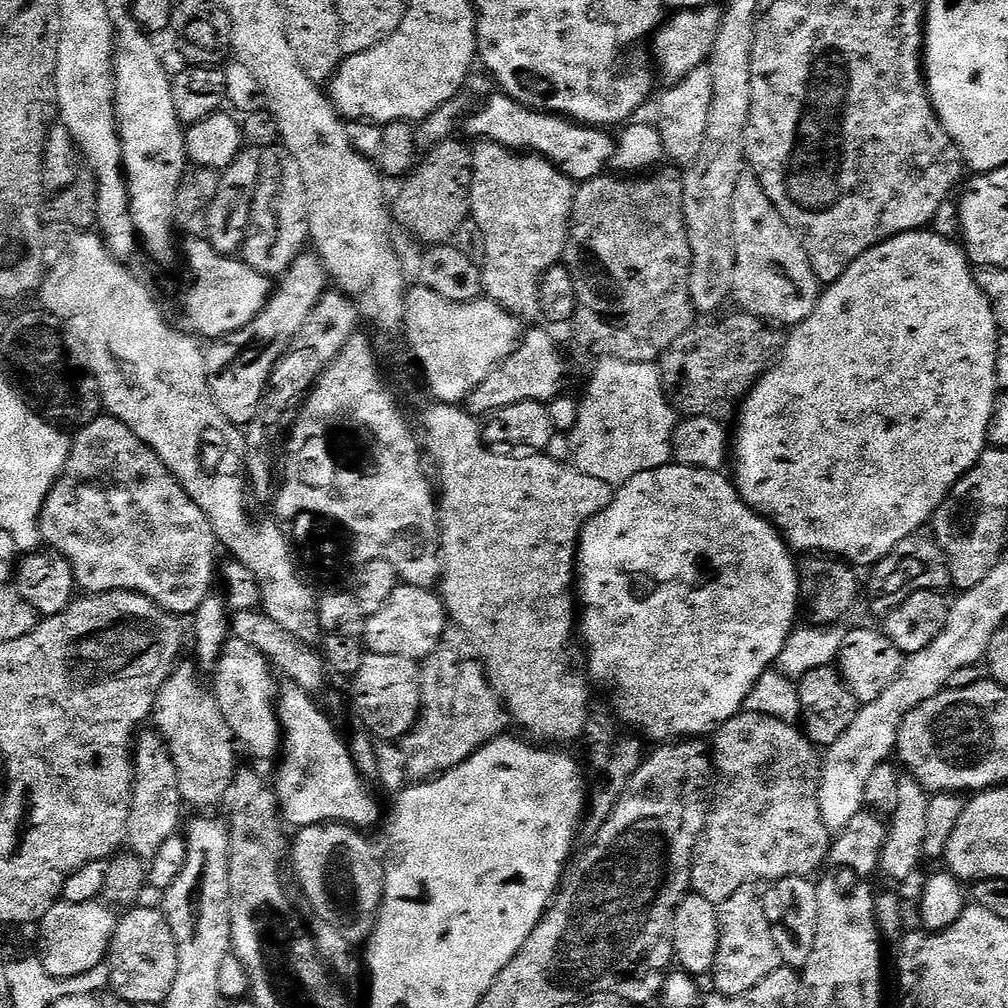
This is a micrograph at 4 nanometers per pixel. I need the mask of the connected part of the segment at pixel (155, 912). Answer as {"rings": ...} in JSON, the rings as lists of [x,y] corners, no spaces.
{"rings":[[[136,906],[125,911],[119,919],[116,933],[113,934],[112,946],[106,957],[106,967],[110,973],[110,988],[125,1005],[163,1005],[168,999],[171,987],[174,986],[174,978],[178,978],[178,945],[168,917],[161,909],[140,907]]]}

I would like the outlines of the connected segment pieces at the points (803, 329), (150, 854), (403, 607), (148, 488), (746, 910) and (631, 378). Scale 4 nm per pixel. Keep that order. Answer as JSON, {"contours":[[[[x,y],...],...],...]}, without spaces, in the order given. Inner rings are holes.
{"contours":[[[[933,230],[907,232],[883,240],[866,254],[862,254],[834,283],[827,285],[816,312],[791,329],[779,360],[772,365],[740,406],[734,428],[734,483],[740,497],[754,512],[771,522],[784,537],[789,549],[800,554],[823,554],[843,558],[853,566],[874,566],[886,558],[906,537],[917,535],[945,501],[953,495],[953,488],[989,447],[988,432],[998,405],[996,367],[998,366],[1001,333],[996,327],[994,310],[986,294],[978,286],[976,272],[967,251],[959,243],[939,236]]],[[[149,728],[148,731],[141,731],[137,735],[134,744],[133,769],[132,810],[127,841],[129,849],[135,855],[150,862],[162,844],[168,838],[177,835],[182,810],[184,810],[177,766],[159,732]]],[[[400,584],[395,589],[394,601],[378,614],[367,617],[362,642],[371,655],[422,662],[440,644],[447,627],[447,609],[437,593],[427,588]]],[[[107,414],[97,415],[96,419],[88,421],[79,429],[80,433],[75,434],[72,443],[72,452],[69,454],[69,460],[66,462],[65,470],[60,476],[55,486],[50,490],[49,496],[45,500],[44,508],[40,516],[40,538],[53,553],[64,556],[72,563],[72,573],[76,579],[77,585],[88,594],[99,594],[102,592],[137,592],[140,596],[145,596],[147,600],[152,600],[158,607],[166,612],[171,612],[177,618],[191,617],[208,596],[213,595],[212,579],[217,579],[218,564],[216,568],[216,548],[218,541],[216,532],[210,526],[210,518],[202,514],[198,502],[186,494],[186,490],[176,481],[176,475],[167,468],[156,451],[134,430],[130,430],[121,420],[116,420],[113,416]]],[[[751,887],[738,890],[726,898],[724,904],[719,905],[720,913],[720,941],[718,954],[710,973],[710,980],[716,983],[715,991],[722,996],[741,996],[762,978],[770,978],[774,970],[782,966],[780,959],[780,941],[777,933],[772,933],[772,924],[768,921],[768,912],[760,901],[760,896],[752,892]]],[[[607,358],[601,359],[599,363],[584,392],[584,401],[581,399],[577,407],[577,422],[570,431],[570,460],[582,474],[619,486],[646,470],[660,468],[672,460],[672,433],[676,430],[678,416],[664,390],[664,381],[661,380],[659,367],[655,363],[639,364]]]]}

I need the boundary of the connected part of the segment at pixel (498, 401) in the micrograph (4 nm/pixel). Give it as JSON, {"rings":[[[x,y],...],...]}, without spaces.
{"rings":[[[536,328],[529,336],[527,333],[523,337],[516,351],[488,375],[486,382],[482,382],[468,395],[466,408],[475,417],[484,418],[487,412],[495,414],[500,408],[527,400],[551,402],[565,391],[563,388],[567,380],[568,364],[555,338]]]}

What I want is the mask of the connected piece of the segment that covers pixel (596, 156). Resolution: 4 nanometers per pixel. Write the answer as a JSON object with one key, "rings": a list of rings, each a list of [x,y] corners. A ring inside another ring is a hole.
{"rings":[[[495,95],[467,117],[466,128],[468,124],[469,134],[477,136],[477,141],[501,144],[514,152],[543,156],[573,182],[592,180],[611,165],[617,141],[608,137],[611,135],[605,129],[578,124],[575,120],[527,107],[509,95]]]}

